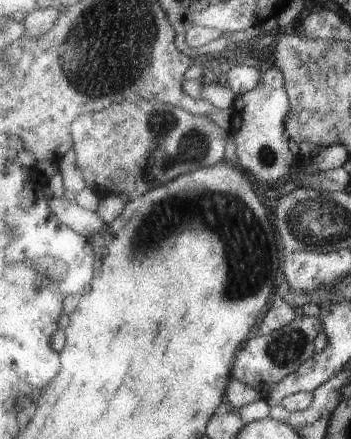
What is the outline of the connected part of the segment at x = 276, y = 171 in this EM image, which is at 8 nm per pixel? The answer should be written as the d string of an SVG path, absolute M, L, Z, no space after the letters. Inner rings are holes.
M277 65L262 71L259 85L241 94L233 108L231 133L237 142L240 163L265 192L271 191L273 184L285 179L287 175L291 177L300 159L291 151L292 137L286 126L291 110L292 101L286 88L286 77Z

